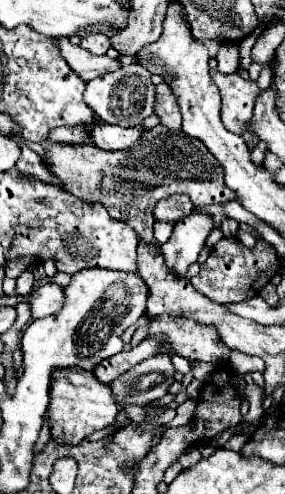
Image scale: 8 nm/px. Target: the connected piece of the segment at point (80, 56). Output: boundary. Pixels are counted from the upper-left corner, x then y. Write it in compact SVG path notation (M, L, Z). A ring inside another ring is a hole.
M57 37L55 45L59 47L61 57L67 61L67 65L85 81L91 81L99 75L111 73L115 69L119 69L119 59L111 59L107 55L95 57L91 55L87 49L79 47L79 45L71 45L67 37Z

